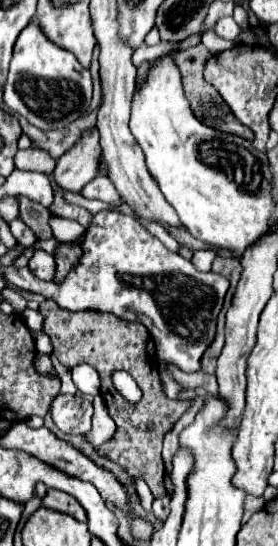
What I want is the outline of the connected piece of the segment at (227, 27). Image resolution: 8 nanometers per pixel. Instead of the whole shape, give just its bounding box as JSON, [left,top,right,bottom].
[213,16,241,40]

